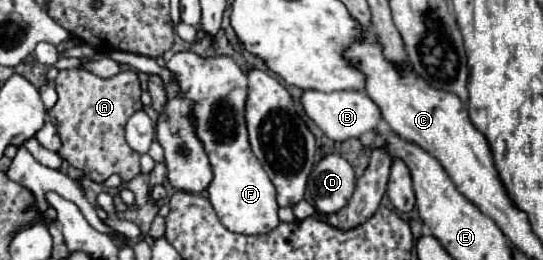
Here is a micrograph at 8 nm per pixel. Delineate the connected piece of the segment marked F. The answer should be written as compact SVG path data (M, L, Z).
M175 52L167 68L177 82L179 94L193 102L195 134L199 136L213 170L213 180L207 188L223 226L237 234L265 234L279 224L275 186L255 160L245 126L247 76L231 56L201 56L195 52Z

